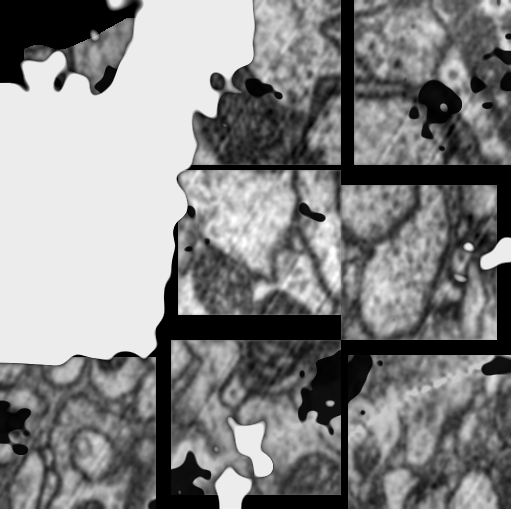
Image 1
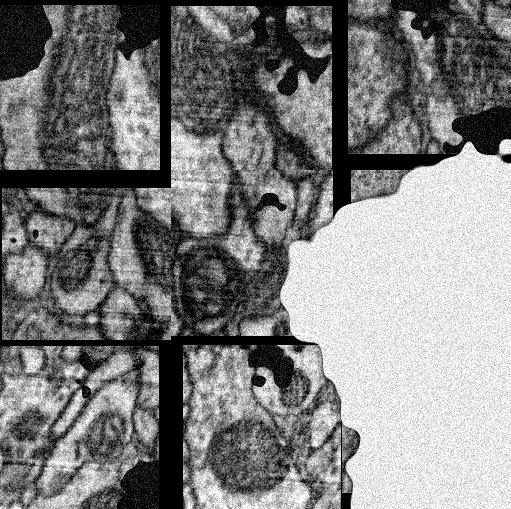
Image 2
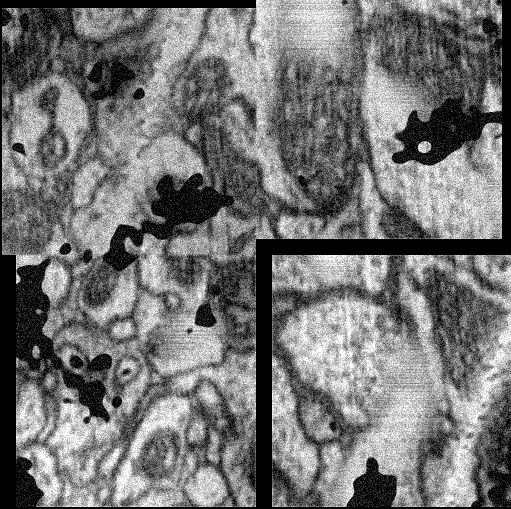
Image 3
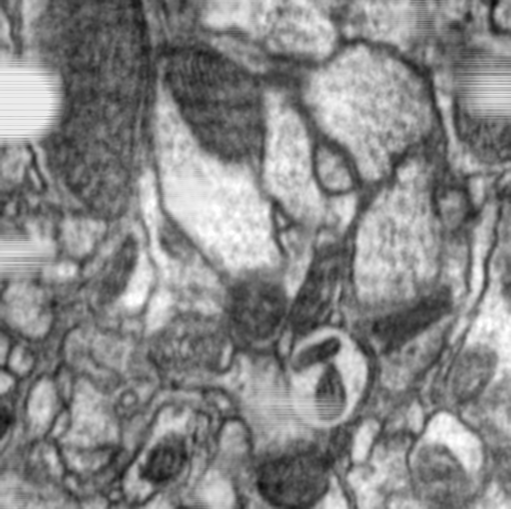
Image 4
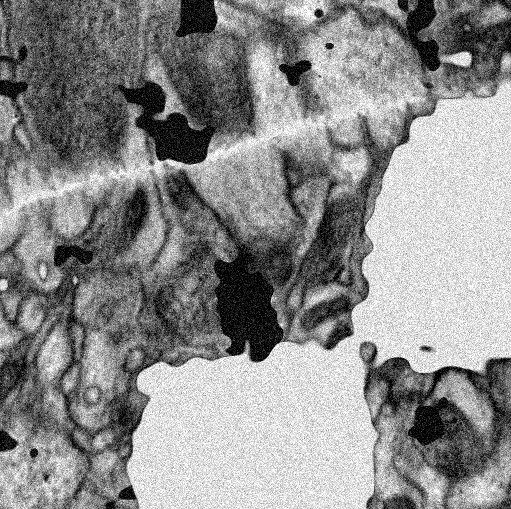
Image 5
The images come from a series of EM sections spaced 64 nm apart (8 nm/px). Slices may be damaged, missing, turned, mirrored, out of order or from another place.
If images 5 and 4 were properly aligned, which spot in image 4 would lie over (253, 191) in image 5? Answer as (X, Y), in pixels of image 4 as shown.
(242, 234)

